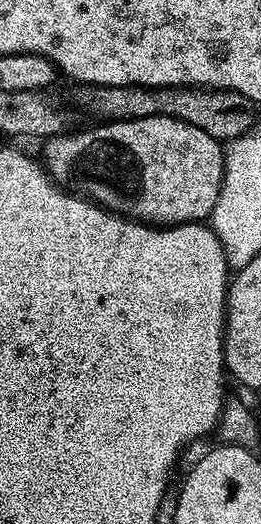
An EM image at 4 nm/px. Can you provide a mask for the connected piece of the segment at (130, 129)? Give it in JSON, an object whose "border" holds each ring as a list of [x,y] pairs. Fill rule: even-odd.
{"border":[[[168,116],[112,120],[85,131],[98,140],[82,144],[82,152],[74,152],[74,156],[62,156],[66,172],[54,177],[59,185],[77,190],[111,212],[151,226],[197,224],[213,214],[226,173],[223,141]]]}

